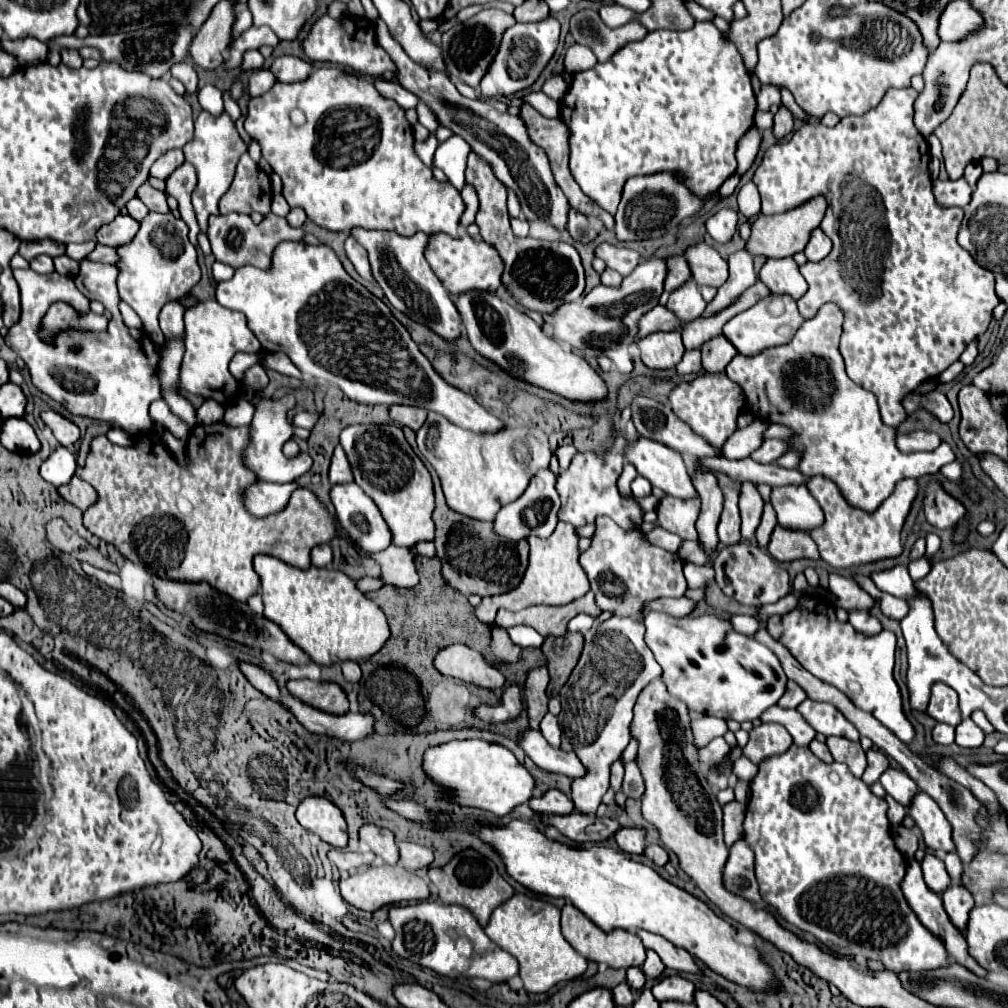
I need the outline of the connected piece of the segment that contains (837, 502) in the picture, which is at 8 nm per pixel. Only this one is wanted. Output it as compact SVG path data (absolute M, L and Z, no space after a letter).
M813 476L809 480L807 488L811 490L811 494L815 496L815 500L821 504L821 508L825 512L825 524L821 528L813 530L811 538L819 546L821 558L827 564L831 564L835 570L877 562L883 558L897 558L903 552L899 534L901 534L901 526L905 522L905 516L911 508L911 502L917 494L917 482L915 480L901 480L897 484L895 492L879 506L879 510L875 514L867 514L863 510L849 506L841 498L837 486L823 476Z

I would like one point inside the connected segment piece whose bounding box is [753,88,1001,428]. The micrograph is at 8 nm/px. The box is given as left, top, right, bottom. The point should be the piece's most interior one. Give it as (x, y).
(924, 299)

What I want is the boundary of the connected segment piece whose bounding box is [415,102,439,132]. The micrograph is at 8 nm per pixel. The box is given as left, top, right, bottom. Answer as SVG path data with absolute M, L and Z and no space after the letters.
M419 102L417 104L417 118L419 118L419 124L423 124L429 132L435 132L437 128L439 128L439 124L437 124L437 120L435 120L435 116L433 116L433 112L423 104L423 102Z

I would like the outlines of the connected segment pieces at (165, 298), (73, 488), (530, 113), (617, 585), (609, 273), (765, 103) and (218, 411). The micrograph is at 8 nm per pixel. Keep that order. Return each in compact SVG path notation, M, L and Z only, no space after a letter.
M149 212L147 218L141 222L141 228L135 238L127 246L117 248L117 252L121 256L121 262L117 264L119 296L137 312L143 322L143 330L149 334L149 338L161 344L163 332L159 330L157 322L159 310L167 302L171 302L171 298L181 298L183 294L187 294L201 278L201 270L197 266L197 250L187 238L187 226L171 212Z
M77 474L71 478L69 484L59 486L57 490L59 490L59 494L61 494L67 502L75 504L79 510L87 510L87 508L95 502L95 498L97 498L95 490L93 490L87 482L83 482Z
M529 104L522 105L519 116L522 120L525 120L525 124L527 124L527 132L529 132L531 142L535 142L539 148L545 150L545 154L547 154L547 158L549 158L549 162L551 162L551 170L553 170L555 182L559 184L559 188L561 188L563 194L567 196L571 208L577 210L577 212L581 212L581 214L595 214L595 216L605 224L607 230L613 230L613 226L615 226L613 216L611 216L609 212L601 210L599 206L595 206L595 204L591 202L591 198L583 194L583 190L579 188L579 184L573 180L573 176L571 176L571 172L569 172L569 166L567 166L567 162L569 162L569 150L567 150L567 136L569 136L569 132L567 132L567 126L558 118L549 119L541 116L541 114Z
M611 518L595 520L591 546L581 552L579 564L583 564L599 608L611 610L615 616L631 616L641 620L643 602L651 602L663 596L681 598L687 590L683 562L677 554L653 546L651 542L647 542L641 530L623 530L621 526L611 522Z
M607 268L607 270L601 274L601 282L603 282L605 286L615 286L615 288L619 288L621 282L623 282L623 276L619 276L615 270Z
M763 86L759 96L757 96L757 110L759 112L769 112L771 106L781 106L781 95L778 88L773 88L773 86Z
M205 400L203 406L197 410L197 424L215 424L223 418L225 406L217 404L215 400Z

